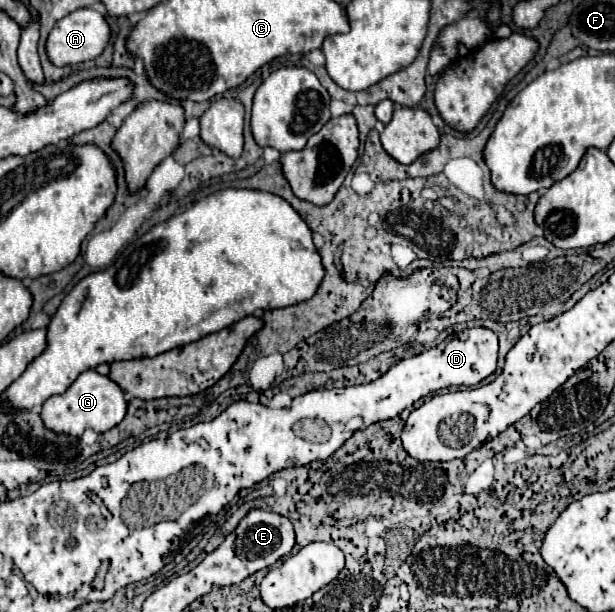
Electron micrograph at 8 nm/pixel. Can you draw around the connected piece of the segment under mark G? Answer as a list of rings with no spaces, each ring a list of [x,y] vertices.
[[[94,369],[84,371],[78,375],[78,379],[66,389],[62,395],[54,395],[44,401],[40,417],[44,419],[44,425],[50,431],[72,435],[72,437],[82,437],[82,433],[90,427],[96,433],[104,433],[112,427],[116,427],[124,415],[126,415],[126,399],[122,389],[104,375],[98,375]]]

